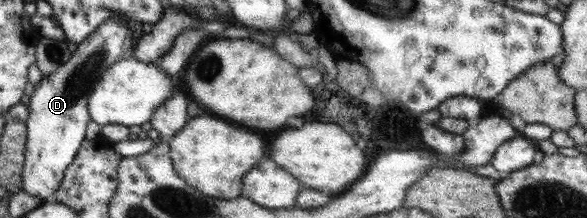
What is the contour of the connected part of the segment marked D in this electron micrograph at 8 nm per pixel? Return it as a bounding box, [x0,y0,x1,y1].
[20,16,132,202]

